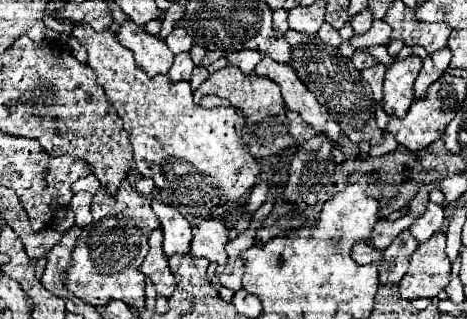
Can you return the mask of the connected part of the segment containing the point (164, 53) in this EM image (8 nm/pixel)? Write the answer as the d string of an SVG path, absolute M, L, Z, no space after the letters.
M128 21L118 29L116 37L124 47L134 51L136 63L148 75L158 75L158 73L166 75L170 71L174 57L168 45L158 35L150 35L144 29L140 29L136 23Z

